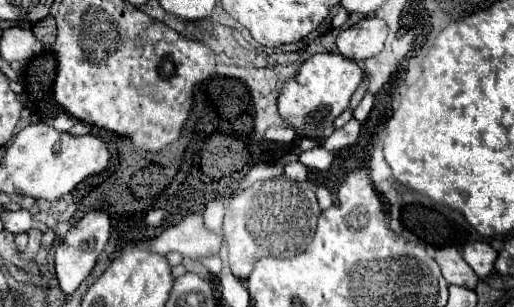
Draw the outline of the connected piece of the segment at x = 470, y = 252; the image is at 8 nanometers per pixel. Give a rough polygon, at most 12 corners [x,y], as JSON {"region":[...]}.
{"region":[[488,242],[462,248],[464,260],[478,278],[494,274],[498,252]]}

